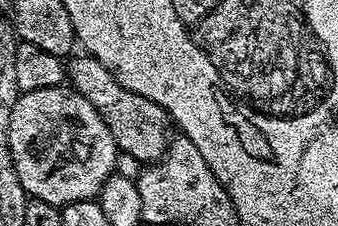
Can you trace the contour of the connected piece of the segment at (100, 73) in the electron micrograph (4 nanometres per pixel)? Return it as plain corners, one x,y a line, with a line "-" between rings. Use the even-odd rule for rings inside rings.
89,55
81,56
75,56
69,62
69,88
84,95
84,99
88,99
92,107
96,107
100,119
104,119
108,131
112,131
112,139
125,156
127,153
128,156
142,161
141,163
159,161
166,153
168,138
171,136
172,122
168,114
156,103
144,99
144,95
136,95
136,91
128,91
114,78
112,71
104,67
104,63

